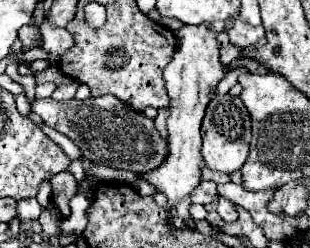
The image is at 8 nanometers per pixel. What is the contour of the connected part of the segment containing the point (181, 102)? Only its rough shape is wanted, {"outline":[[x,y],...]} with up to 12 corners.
{"outline":[[175,31],[163,79],[169,155],[141,175],[185,229],[201,181],[201,121],[225,75],[215,33]]}

